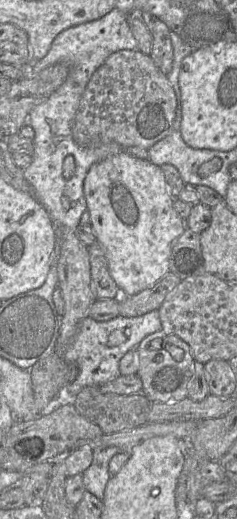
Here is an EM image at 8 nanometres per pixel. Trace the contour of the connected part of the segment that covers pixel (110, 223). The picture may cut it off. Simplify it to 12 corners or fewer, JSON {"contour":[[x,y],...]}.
{"contour":[[94,163],[83,191],[127,296],[169,270],[185,231],[160,166]]}

